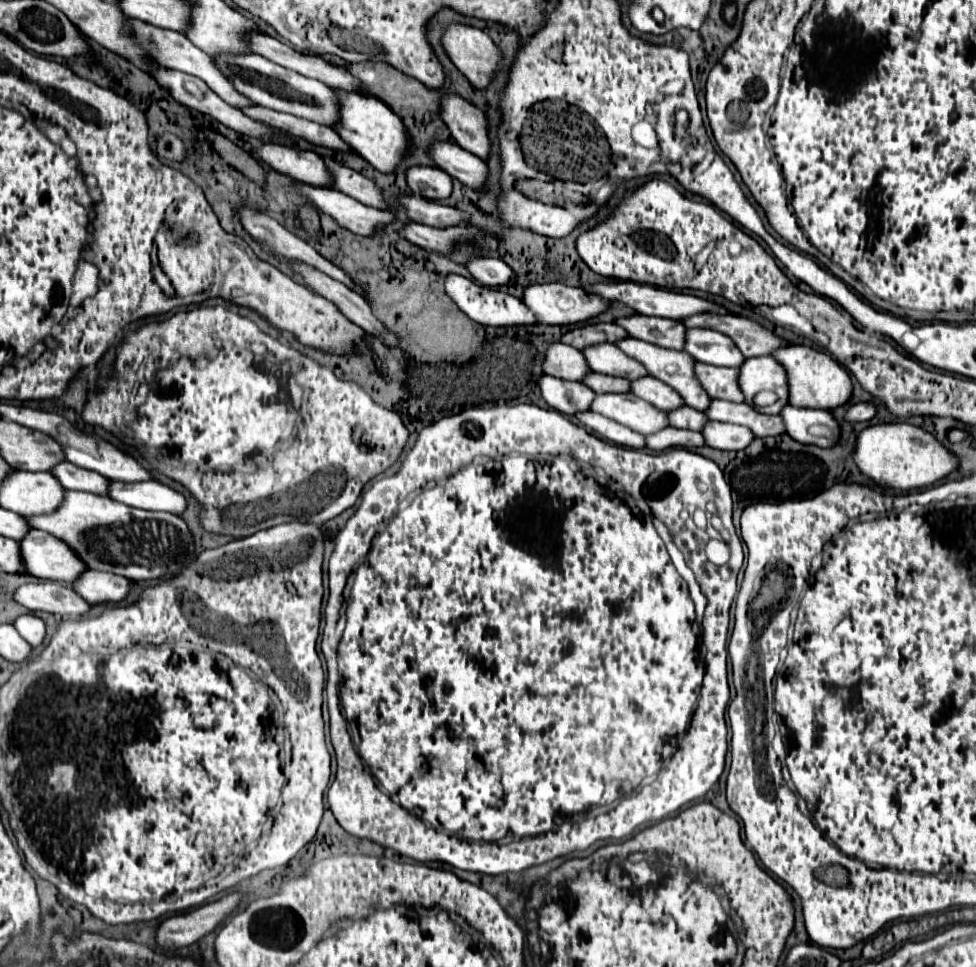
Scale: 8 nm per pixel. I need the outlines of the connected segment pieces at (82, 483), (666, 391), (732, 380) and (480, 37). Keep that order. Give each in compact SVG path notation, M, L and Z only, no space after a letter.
M68 461L54 465L54 469L50 469L50 473L66 489L90 491L90 493L96 493L96 495L104 495L106 489L108 489L108 483L110 483L110 479L102 477L100 473L94 473L94 471L88 471L88 469L78 469L76 465L70 465Z
M650 375L632 381L630 383L630 393L648 401L650 405L658 407L660 411L672 411L672 409L676 409L684 403L682 397L672 387L668 387L666 383L654 379Z
M694 363L694 375L700 381L700 385L708 391L710 397L716 399L730 399L736 403L742 403L744 397L740 395L736 377L738 369L728 369L728 367L714 367L706 363Z
M450 23L440 41L450 61L476 89L484 89L490 83L500 57L496 45L484 31L464 23Z

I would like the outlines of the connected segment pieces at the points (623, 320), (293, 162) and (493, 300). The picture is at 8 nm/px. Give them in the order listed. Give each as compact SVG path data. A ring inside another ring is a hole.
M628 315L616 319L614 323L620 325L634 339L642 339L646 343L676 351L684 347L686 327L680 321L664 317L648 317L648 315Z
M264 143L258 147L258 159L270 165L274 171L292 177L294 181L316 187L330 187L330 177L322 163L322 157L314 151L300 151L278 143Z
M448 275L444 279L444 291L446 295L458 305L460 311L464 311L470 319L474 319L480 325L492 325L492 327L506 327L506 325L532 325L534 317L524 307L524 303L508 293L496 291L492 287L478 285L476 281L470 281L462 275Z

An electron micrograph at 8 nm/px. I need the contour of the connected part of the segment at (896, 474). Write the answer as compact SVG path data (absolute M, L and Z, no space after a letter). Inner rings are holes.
M908 423L874 425L858 433L852 459L856 467L874 481L876 487L892 491L912 491L930 487L956 467L956 457L942 447L930 433Z

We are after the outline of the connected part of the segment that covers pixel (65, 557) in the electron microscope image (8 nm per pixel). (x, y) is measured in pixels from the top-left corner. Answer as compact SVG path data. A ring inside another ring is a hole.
M32 529L18 541L18 545L26 575L70 583L86 569L66 543L62 545L60 539L48 535L46 531Z

